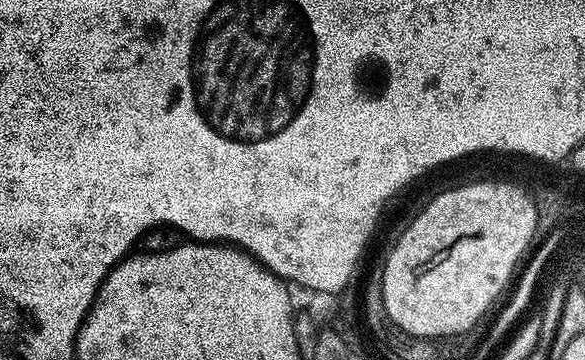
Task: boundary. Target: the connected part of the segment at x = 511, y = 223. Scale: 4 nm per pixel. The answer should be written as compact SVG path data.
M464 187L464 191L452 191L452 195L444 195L444 199L436 199L436 203L430 200L421 207L421 211L409 221L408 228L397 237L396 244L393 245L392 252L388 255L388 260L382 263L381 285L384 294L384 308L388 316L406 333L440 341L445 337L471 332L471 327L491 309L492 302L503 293L504 286L508 282L510 282L509 284L513 282L514 276L525 258L524 250L528 246L530 246L529 248L533 246L532 238L538 235L538 230L532 226L532 203L528 203L528 199L524 199L524 195L520 195L520 191L516 191L512 187Z

